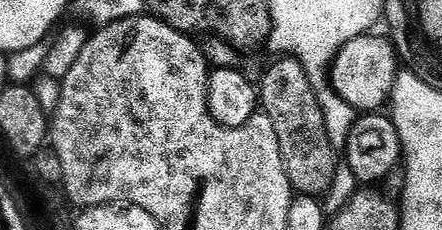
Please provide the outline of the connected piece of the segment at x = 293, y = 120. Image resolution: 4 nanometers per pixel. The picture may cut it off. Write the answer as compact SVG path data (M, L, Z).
M281 56L276 61L259 81L259 106L271 120L275 136L279 136L279 156L283 156L283 168L294 191L307 198L320 199L338 181L339 154L329 139L319 90L297 58Z

